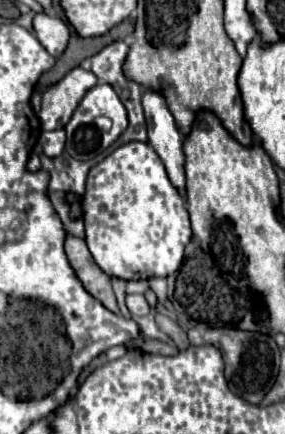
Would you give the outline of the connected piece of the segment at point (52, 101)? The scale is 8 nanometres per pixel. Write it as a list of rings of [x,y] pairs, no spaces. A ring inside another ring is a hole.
[[[79,66],[79,68],[73,68],[69,74],[65,74],[63,80],[49,86],[43,92],[43,102],[39,112],[41,128],[43,130],[63,128],[69,122],[81,98],[85,96],[85,92],[95,84],[97,84],[97,78],[93,76],[93,72],[87,72]]]

